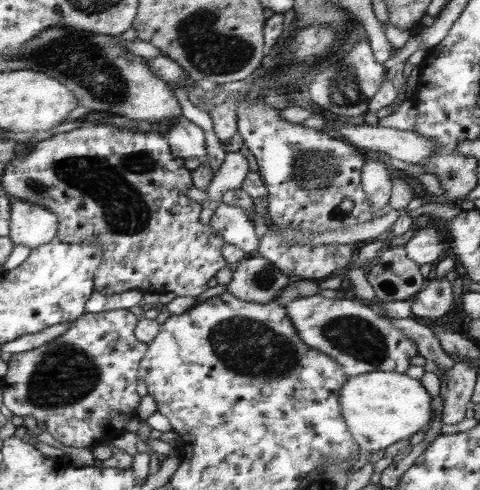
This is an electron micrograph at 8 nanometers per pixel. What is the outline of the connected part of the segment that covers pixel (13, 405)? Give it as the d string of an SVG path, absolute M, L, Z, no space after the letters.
M113 310L98 314L85 312L74 320L64 334L38 348L12 355L8 363L6 386L3 387L4 403L13 415L32 416L66 447L94 448L92 442L104 438L111 441L124 434L126 424L134 418L134 408L140 402L136 391L138 368L147 352L149 344L135 337L134 329L140 317L129 310Z

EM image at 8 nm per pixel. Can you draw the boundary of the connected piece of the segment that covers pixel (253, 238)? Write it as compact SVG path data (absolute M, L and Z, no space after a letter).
M220 202L214 209L209 223L212 230L223 236L225 243L241 248L245 258L258 257L259 239L254 229L254 220L238 206Z

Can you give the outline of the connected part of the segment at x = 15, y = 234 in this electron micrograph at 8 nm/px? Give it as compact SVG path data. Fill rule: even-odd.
M13 199L11 214L10 235L16 246L26 245L32 250L56 240L59 217L48 208Z

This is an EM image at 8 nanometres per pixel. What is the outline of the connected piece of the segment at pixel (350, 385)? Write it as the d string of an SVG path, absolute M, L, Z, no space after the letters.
M367 372L349 376L339 392L344 421L359 446L371 453L388 448L403 438L411 438L420 428L433 420L430 404L438 399L431 396L420 380L406 373Z

